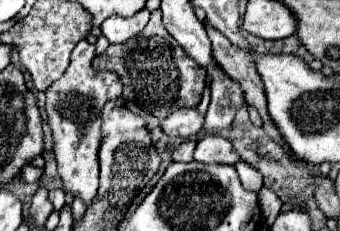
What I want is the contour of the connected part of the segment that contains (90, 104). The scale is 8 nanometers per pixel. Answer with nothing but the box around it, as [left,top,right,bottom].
[46,40,122,208]

